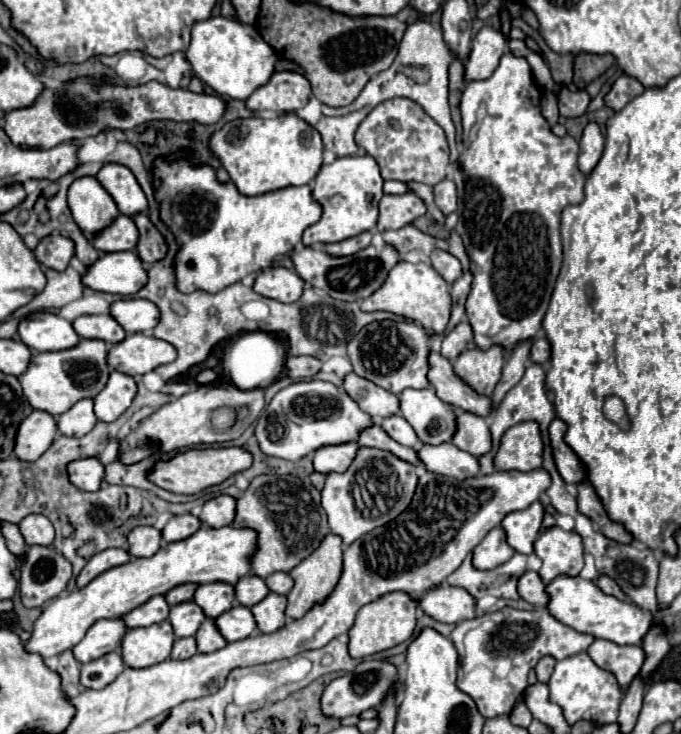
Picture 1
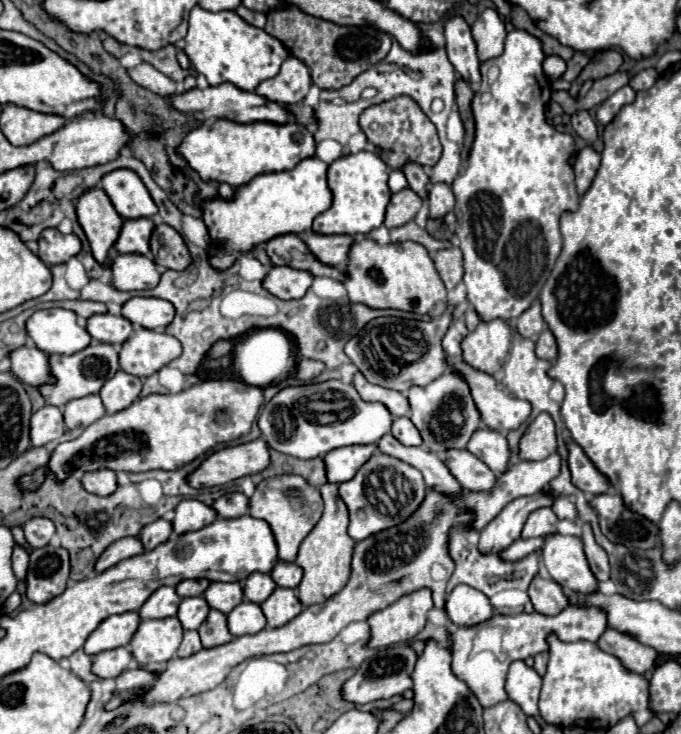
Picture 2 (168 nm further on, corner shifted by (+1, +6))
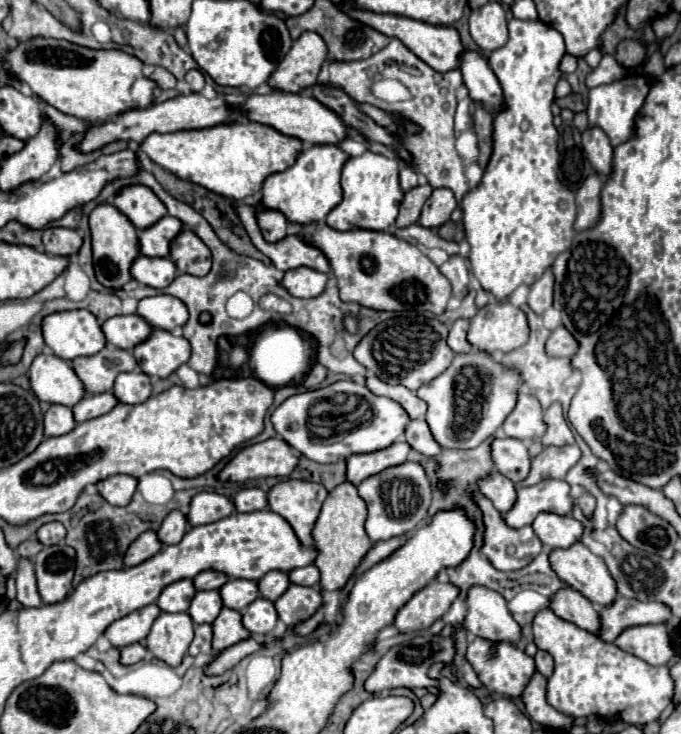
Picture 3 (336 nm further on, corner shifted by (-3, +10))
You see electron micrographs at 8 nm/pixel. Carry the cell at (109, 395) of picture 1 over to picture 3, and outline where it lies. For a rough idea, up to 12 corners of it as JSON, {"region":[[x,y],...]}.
{"region":[[140,370],[116,378],[112,392],[122,404],[142,404],[152,394]]}

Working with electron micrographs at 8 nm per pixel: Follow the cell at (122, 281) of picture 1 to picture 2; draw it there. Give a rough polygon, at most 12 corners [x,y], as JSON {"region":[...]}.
{"region":[[118,254],[112,276],[118,290],[148,290],[160,282],[156,262]]}

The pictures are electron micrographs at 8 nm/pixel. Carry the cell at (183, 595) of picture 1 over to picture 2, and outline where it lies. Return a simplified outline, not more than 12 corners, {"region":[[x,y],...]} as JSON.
{"region":[[182,580],[176,592],[184,596],[202,596],[208,580]]}

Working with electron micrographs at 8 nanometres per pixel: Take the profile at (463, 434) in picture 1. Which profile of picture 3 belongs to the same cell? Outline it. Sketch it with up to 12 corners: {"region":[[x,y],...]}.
{"region":[[496,436],[494,468],[512,482],[528,474],[530,456],[522,440]]}

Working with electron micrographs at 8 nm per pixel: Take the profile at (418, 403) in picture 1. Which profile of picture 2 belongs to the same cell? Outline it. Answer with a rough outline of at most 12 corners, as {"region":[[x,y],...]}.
{"region":[[448,370],[408,390],[432,452],[466,450],[480,428],[468,382]]}

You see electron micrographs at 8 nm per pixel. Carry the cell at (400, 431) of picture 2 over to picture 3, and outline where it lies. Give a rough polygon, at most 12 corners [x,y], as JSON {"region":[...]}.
{"region":[[410,420],[406,442],[424,456],[442,448],[430,434],[426,420]]}

